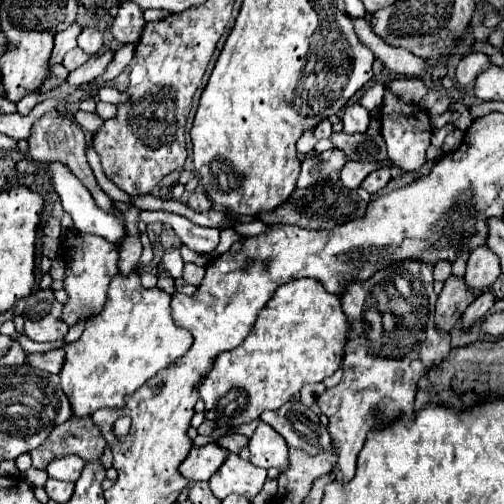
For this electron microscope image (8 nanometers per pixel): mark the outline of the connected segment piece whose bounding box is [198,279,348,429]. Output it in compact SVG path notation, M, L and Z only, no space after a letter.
M298 279L284 283L276 289L272 299L260 311L250 335L232 351L216 357L214 369L200 381L198 393L204 401L204 417L214 421L218 429L230 429L250 423L260 417L262 411L280 409L308 383L318 383L330 377L342 363L346 343L348 321L340 307L340 297L326 293L324 287L314 279Z

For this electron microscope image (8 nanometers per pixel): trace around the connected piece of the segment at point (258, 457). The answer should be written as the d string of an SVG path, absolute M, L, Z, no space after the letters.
M258 423L254 435L248 441L248 451L250 451L250 463L256 467L286 467L288 465L288 445L270 429L266 423Z

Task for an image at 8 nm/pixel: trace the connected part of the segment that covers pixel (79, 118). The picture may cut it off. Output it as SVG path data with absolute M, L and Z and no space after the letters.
M76 111L74 121L76 121L84 131L90 131L90 133L94 133L94 131L96 131L98 127L102 127L102 123L104 123L96 113L86 113L86 111Z

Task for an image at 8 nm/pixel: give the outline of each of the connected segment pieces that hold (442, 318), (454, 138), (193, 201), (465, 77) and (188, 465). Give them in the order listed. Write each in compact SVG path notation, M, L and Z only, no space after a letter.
M450 275L444 283L444 289L436 303L436 325L444 331L450 331L458 321L466 307L478 299L482 293L470 293L464 277Z
M454 129L450 135L446 135L446 139L444 139L444 145L442 145L442 149L444 149L444 153L448 153L448 151L454 151L460 143L462 143L462 137L464 137L464 133L460 131L460 129Z
M198 187L198 189L196 189L192 195L190 195L188 205L190 205L192 209L196 209L196 211L208 211L212 203L208 201L208 197L206 197L204 189L202 189L202 187Z
M468 53L466 57L462 57L456 65L456 85L464 87L470 85L484 69L490 67L490 61L484 53Z
M216 443L192 447L186 461L182 461L182 465L178 467L178 471L188 481L208 481L216 473L216 469L224 463L226 455L228 455L226 449L218 447Z

